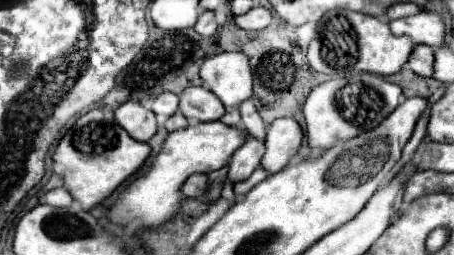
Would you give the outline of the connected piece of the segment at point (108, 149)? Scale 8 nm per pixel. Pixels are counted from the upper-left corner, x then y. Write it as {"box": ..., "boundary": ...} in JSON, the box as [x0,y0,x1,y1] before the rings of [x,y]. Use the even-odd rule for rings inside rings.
{"box":[52,109,150,211],"boundary":[[[92,109],[78,117],[62,135],[52,161],[64,165],[64,185],[70,195],[90,211],[102,203],[120,183],[132,177],[150,155],[150,145],[132,139],[114,119],[112,109]]]}

